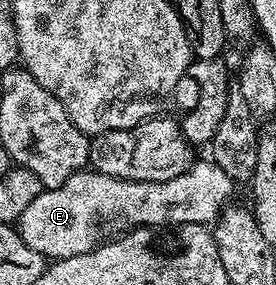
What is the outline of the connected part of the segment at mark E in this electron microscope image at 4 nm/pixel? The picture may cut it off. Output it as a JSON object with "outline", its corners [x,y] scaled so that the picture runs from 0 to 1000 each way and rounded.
{"outline":[[[768,561],[707,565],[652,618],[591,639],[504,639],[475,646],[446,625],[409,625],[362,600],[315,589],[279,596],[232,646],[185,667],[156,663],[116,716],[101,716],[87,758],[58,782],[65,825],[170,912],[315,891],[373,846],[370,789],[409,765],[486,779],[500,800],[576,800],[598,779],[670,786],[728,779],[772,786],[790,754],[837,719],[833,695],[855,642]]]}

